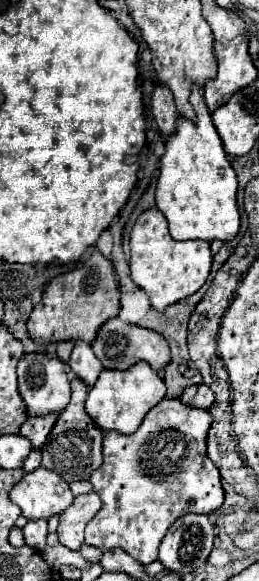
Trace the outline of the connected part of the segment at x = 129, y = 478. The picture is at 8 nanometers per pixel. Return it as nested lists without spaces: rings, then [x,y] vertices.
[[[168,400],[156,404],[140,424],[140,428],[126,436],[120,432],[106,432],[102,440],[104,448],[104,464],[96,474],[92,474],[90,482],[94,492],[102,500],[100,512],[86,526],[86,544],[114,550],[122,548],[138,562],[150,564],[158,560],[158,546],[166,536],[168,528],[182,518],[184,514],[210,514],[224,504],[224,488],[220,482],[220,472],[214,462],[206,454],[206,436],[210,430],[212,418],[208,410],[200,410],[196,406],[182,404],[180,400]]]

